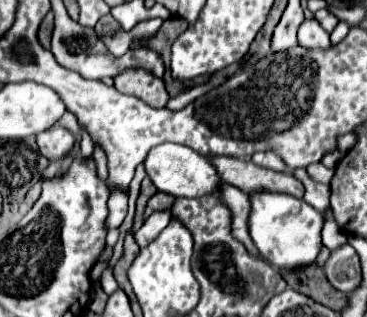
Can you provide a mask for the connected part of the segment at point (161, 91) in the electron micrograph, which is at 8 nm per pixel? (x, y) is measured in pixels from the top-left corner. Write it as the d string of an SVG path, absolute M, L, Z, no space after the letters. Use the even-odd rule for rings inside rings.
M130 69L114 79L114 87L124 95L134 95L144 103L160 109L166 107L170 95L164 83L144 69Z

